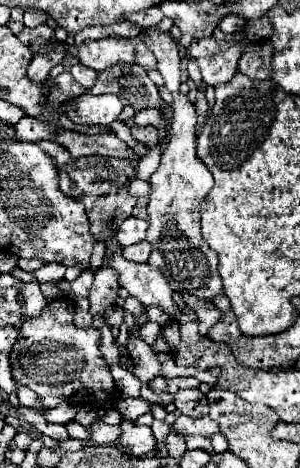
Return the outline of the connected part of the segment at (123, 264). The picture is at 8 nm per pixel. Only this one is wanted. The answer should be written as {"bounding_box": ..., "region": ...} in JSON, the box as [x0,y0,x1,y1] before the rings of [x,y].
{"bounding_box":[109,249,181,317],"region":[[[117,249],[109,261],[113,269],[119,273],[119,285],[129,291],[131,297],[139,299],[141,305],[157,305],[161,307],[167,315],[179,317],[181,311],[173,303],[171,293],[173,289],[169,287],[167,279],[161,275],[159,269],[151,265],[141,265],[141,263],[131,263],[121,255],[121,249]]]}

